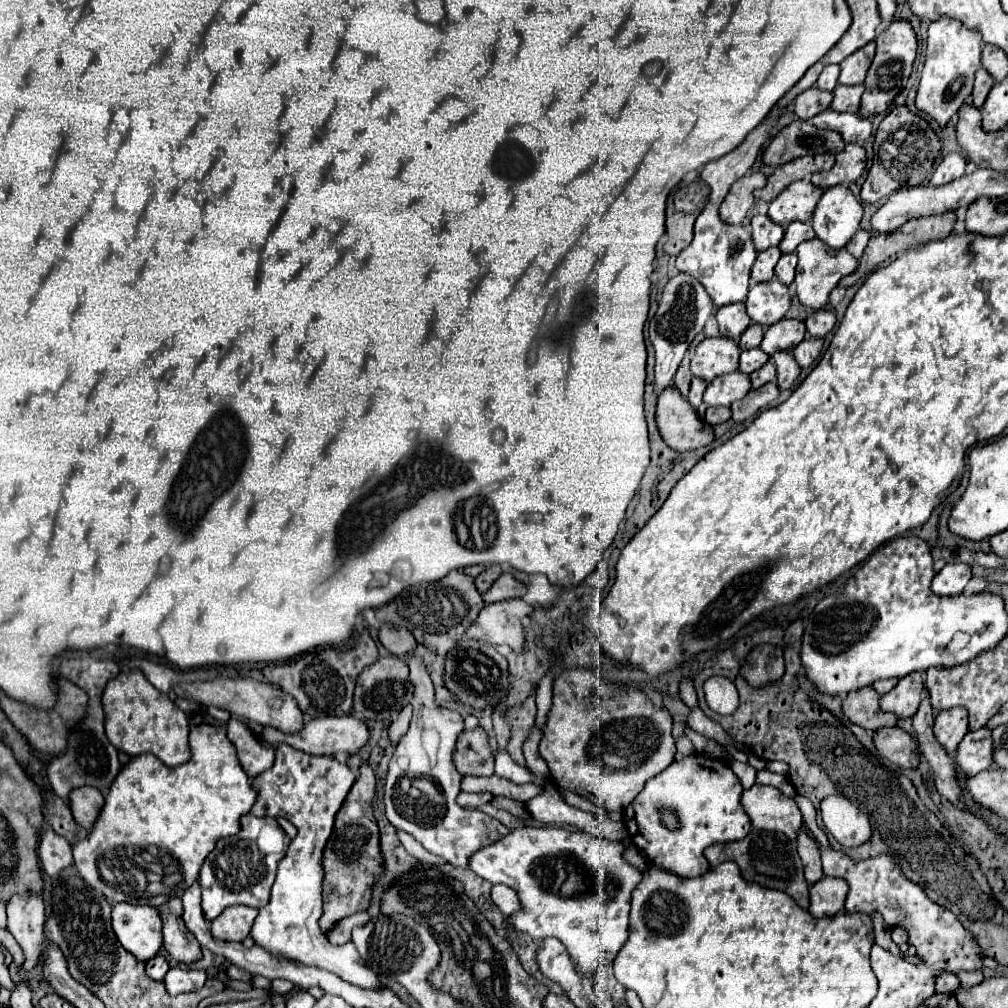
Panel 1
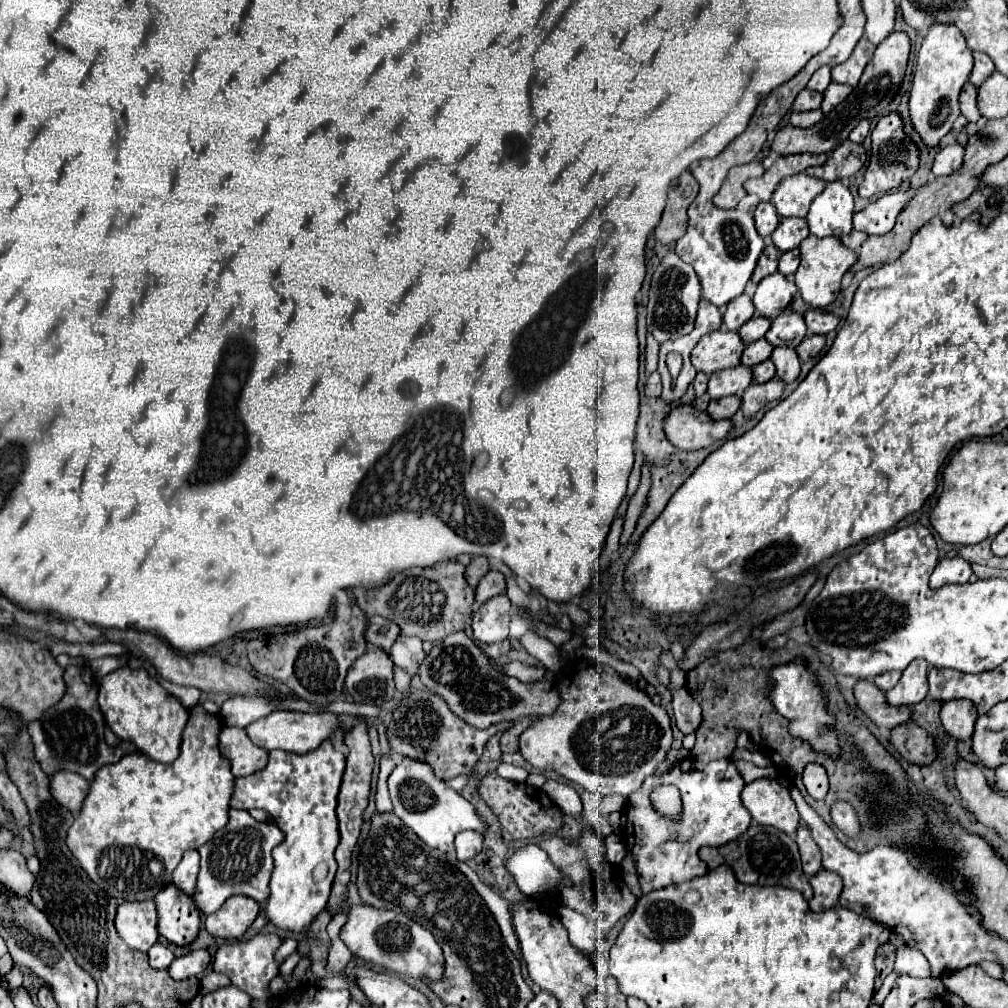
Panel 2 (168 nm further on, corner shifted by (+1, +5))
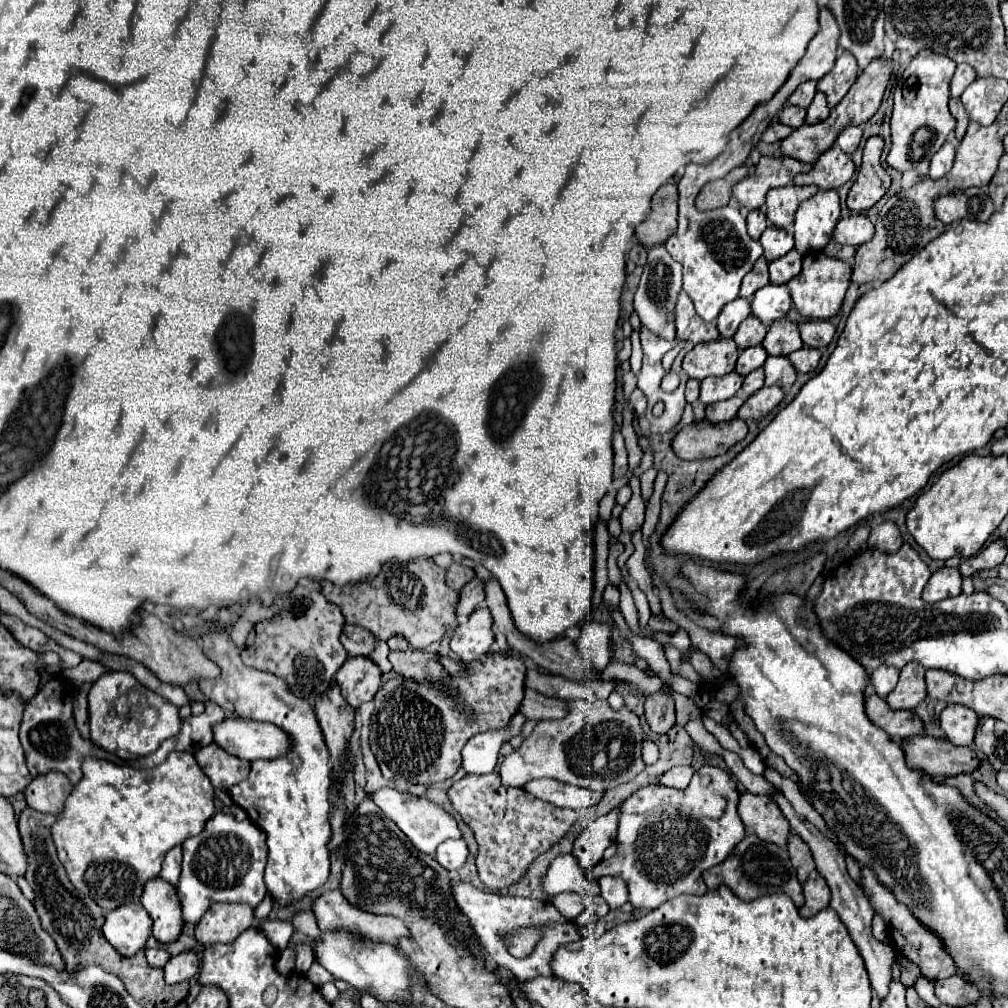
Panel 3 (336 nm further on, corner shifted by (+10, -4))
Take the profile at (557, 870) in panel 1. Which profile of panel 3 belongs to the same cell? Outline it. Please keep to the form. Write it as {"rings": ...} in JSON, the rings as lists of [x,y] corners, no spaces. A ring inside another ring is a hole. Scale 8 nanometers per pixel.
{"rings":[[[463,839],[443,841],[435,851],[435,859],[447,871],[459,871],[463,867],[467,855],[469,855],[469,851],[467,851],[467,845]]]}

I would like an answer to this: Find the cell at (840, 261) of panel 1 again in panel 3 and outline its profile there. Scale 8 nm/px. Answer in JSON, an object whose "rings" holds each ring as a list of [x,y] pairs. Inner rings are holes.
{"rings":[[[809,253],[803,257],[803,269],[797,277],[793,277],[787,287],[791,291],[793,303],[803,317],[809,319],[831,319],[843,305],[847,287],[851,283],[851,265],[839,259],[827,257],[825,253]]]}

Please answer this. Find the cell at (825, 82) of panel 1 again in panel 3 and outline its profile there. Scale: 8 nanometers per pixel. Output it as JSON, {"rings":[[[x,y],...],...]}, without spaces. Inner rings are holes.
{"rings":[[[805,81],[805,83],[801,83],[795,91],[793,91],[793,95],[789,97],[789,105],[797,105],[797,107],[809,107],[811,105],[811,101],[813,101],[813,97],[815,97],[815,89],[817,87],[817,81]]]}

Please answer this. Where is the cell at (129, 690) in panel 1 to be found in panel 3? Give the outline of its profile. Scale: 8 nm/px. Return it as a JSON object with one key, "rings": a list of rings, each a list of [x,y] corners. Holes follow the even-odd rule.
{"rings":[[[127,671],[103,673],[89,691],[89,725],[91,741],[101,749],[115,753],[119,759],[131,761],[141,755],[153,753],[165,737],[173,737],[179,731],[179,709],[161,695],[143,687]]]}

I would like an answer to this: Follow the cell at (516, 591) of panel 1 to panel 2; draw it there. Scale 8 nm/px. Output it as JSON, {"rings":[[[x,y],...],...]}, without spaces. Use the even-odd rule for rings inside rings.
{"rings":[[[490,570],[480,580],[480,584],[476,588],[476,604],[474,604],[474,608],[482,606],[486,600],[490,600],[490,598],[494,598],[498,594],[506,594],[506,578],[498,570]]]}

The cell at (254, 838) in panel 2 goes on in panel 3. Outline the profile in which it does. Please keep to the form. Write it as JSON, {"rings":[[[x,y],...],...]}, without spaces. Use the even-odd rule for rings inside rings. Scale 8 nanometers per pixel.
{"rings":[[[215,813],[203,827],[203,833],[183,841],[183,871],[175,885],[183,921],[199,923],[211,903],[247,903],[257,907],[267,889],[263,881],[267,863],[265,833],[251,821],[235,821],[231,813]]]}

